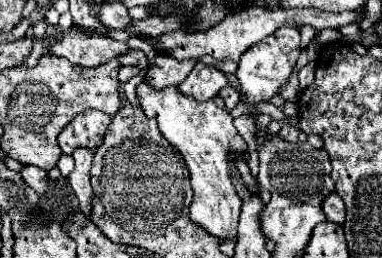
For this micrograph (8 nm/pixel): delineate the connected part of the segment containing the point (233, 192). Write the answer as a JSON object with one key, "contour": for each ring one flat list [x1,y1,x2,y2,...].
{"contour":[[141,82,137,86,137,98,147,112,147,116,157,118,161,134,183,154,187,168,191,172,193,202,191,202,191,222,207,230,207,234,223,240,237,240,237,220,241,212,241,198,229,176,229,168,235,166,243,184,251,194,259,192,259,184,247,166,247,144,233,126,233,116,225,108,225,102,217,96,213,100,197,102,191,96,183,96,175,86,155,90]]}

